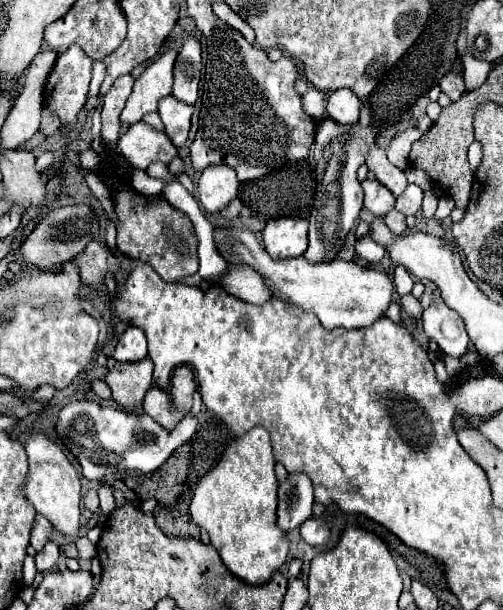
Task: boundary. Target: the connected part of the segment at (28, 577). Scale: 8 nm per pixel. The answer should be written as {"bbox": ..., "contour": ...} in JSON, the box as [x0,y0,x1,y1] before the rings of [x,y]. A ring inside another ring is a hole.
{"bbox":[23,555,37,585],"contour":[[[27,555],[23,563],[23,582],[25,585],[30,585],[37,573],[34,557]]]}

